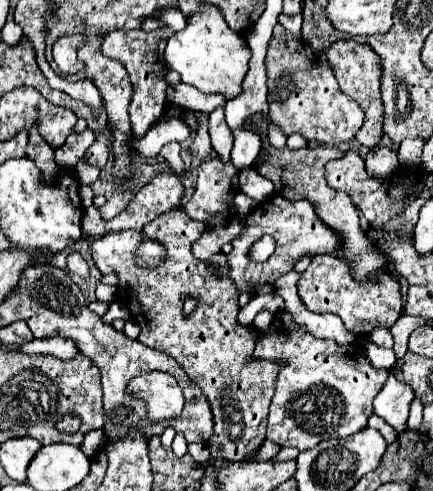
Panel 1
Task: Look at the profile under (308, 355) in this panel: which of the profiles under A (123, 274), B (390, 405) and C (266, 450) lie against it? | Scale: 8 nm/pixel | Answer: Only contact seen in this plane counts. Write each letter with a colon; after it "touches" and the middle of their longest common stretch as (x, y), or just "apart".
A: touches (270, 401)
B: touches (378, 393)
C: touches (273, 441)

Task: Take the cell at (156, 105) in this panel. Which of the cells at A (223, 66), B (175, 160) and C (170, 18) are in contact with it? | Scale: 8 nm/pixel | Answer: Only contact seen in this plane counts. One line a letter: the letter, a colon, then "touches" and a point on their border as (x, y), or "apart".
A: touches (163, 51)
B: apart
C: touches (168, 27)

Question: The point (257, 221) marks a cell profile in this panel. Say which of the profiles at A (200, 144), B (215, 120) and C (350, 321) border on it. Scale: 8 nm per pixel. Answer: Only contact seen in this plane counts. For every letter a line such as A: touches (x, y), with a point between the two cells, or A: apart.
A: apart
B: apart
C: touches (326, 254)

